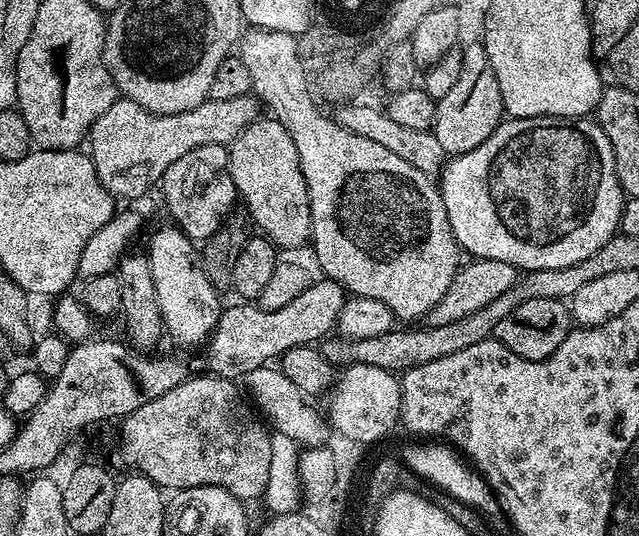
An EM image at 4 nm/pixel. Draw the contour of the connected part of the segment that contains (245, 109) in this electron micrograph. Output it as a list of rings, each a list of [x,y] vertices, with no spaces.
[[[120,96],[112,101],[106,112],[102,112],[102,116],[98,116],[92,129],[88,131],[86,150],[92,159],[98,180],[110,191],[113,199],[140,198],[155,182],[157,185],[163,179],[166,168],[170,168],[174,160],[186,156],[186,152],[194,152],[194,148],[202,148],[202,144],[231,144],[251,122],[256,121],[256,106],[258,107],[258,102],[255,97],[245,96],[234,100],[209,100],[198,104],[198,108],[190,108],[190,112],[155,114],[142,108],[142,104]]]

